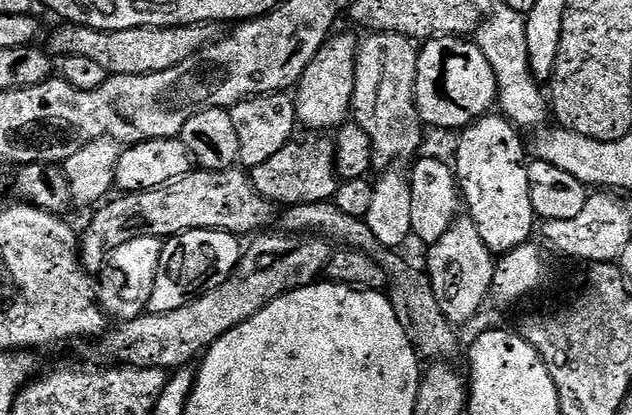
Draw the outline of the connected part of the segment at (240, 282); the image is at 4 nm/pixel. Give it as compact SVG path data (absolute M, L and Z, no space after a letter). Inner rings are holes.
M269 231L267 234L256 234L240 253L240 260L235 270L230 275L211 286L204 288L199 295L177 309L165 313L152 313L147 310L140 313L132 320L125 320L111 332L105 331L99 337L96 352L101 356L101 361L112 366L127 366L129 368L162 368L175 370L189 365L201 354L208 351L208 347L216 340L221 340L230 330L234 330L242 322L246 322L263 310L270 302L288 292L304 288L308 284L315 284L325 275L328 263L334 248L323 236L306 236L303 234L283 234Z

